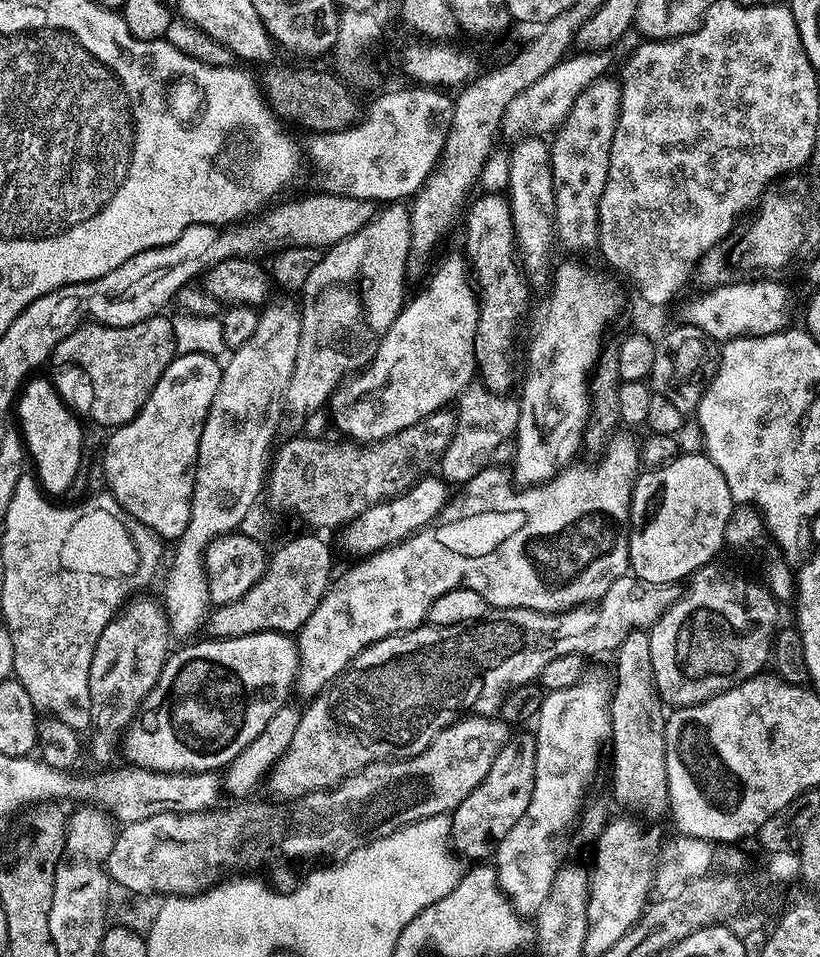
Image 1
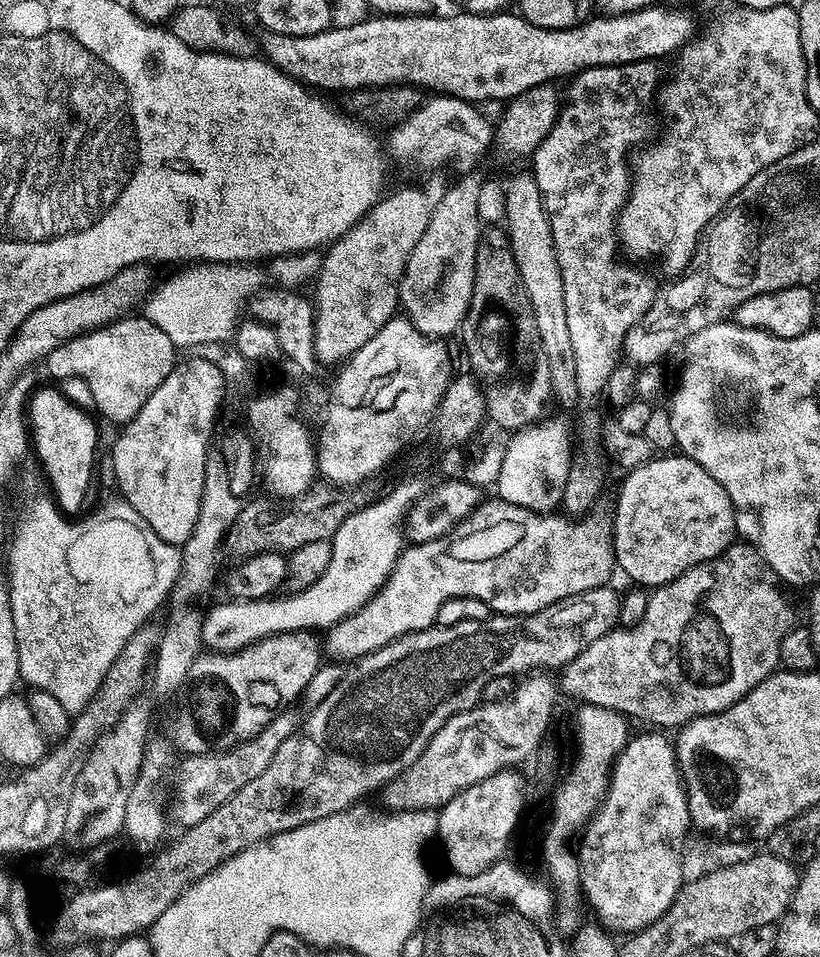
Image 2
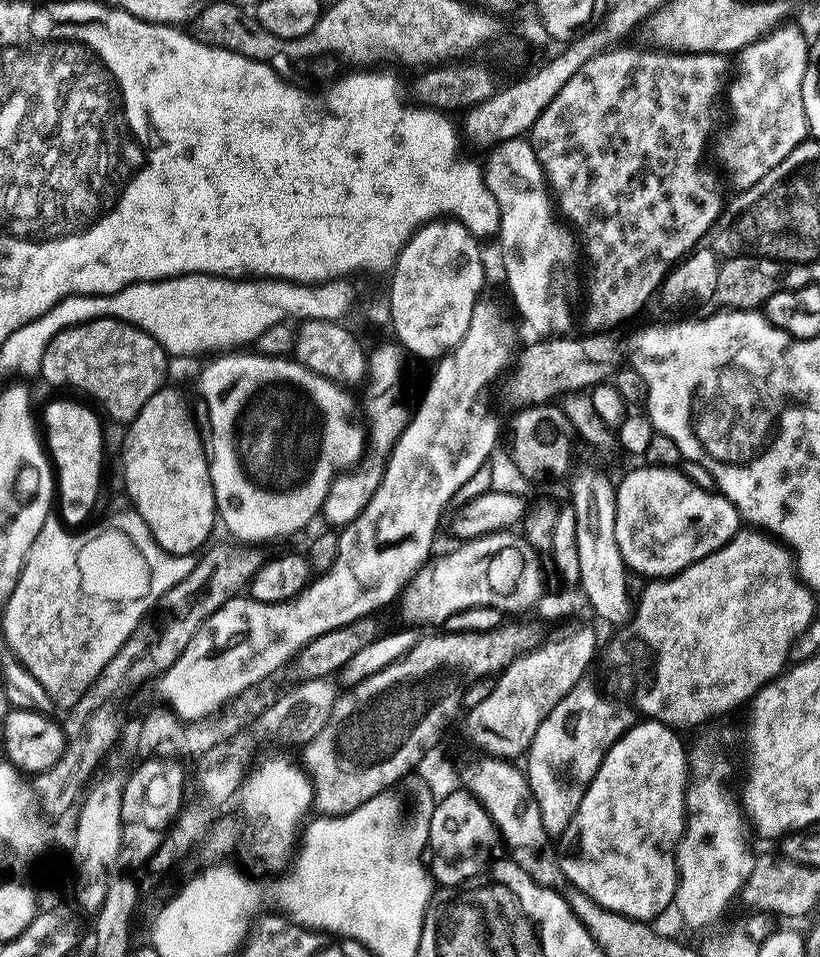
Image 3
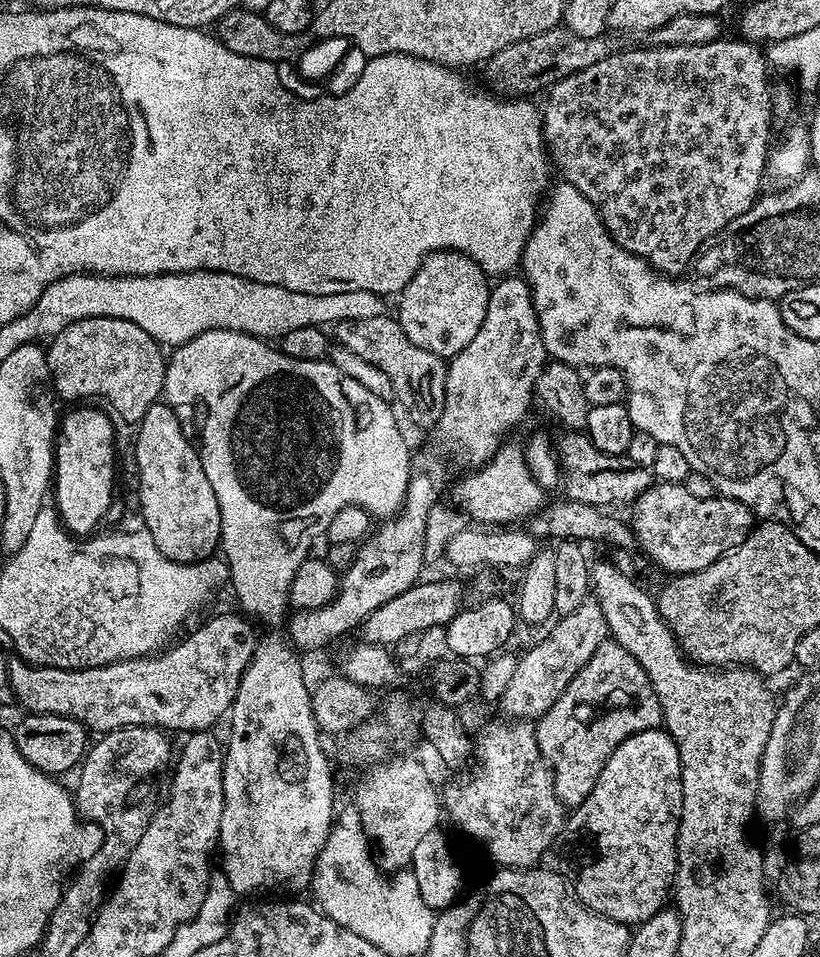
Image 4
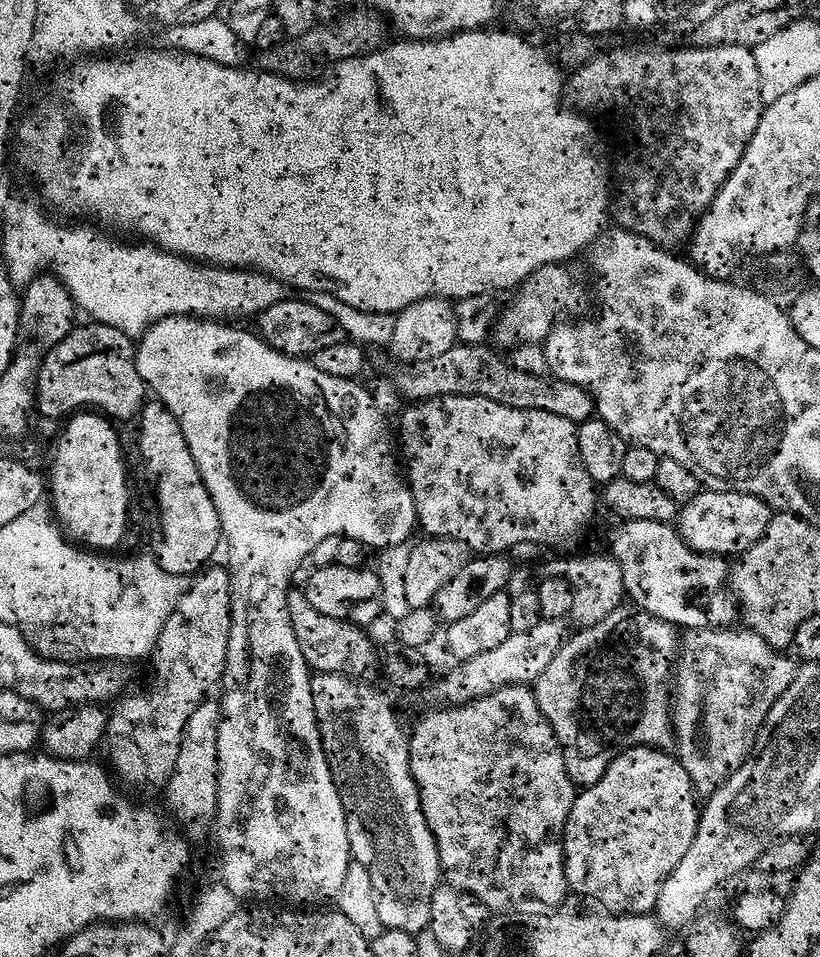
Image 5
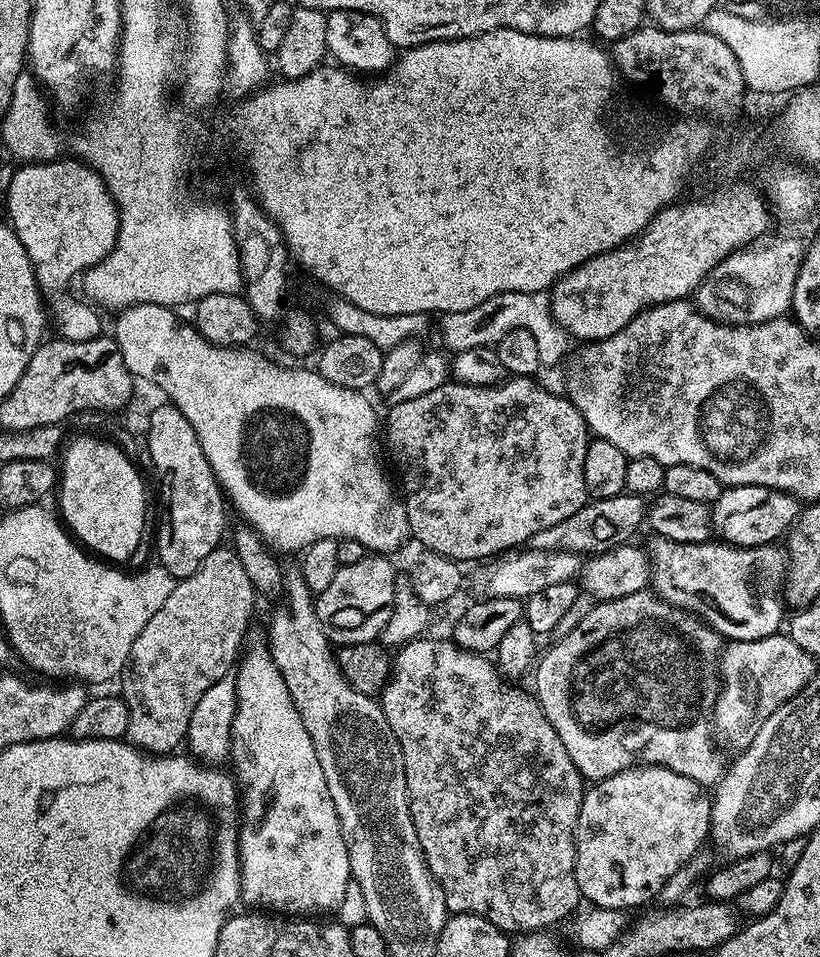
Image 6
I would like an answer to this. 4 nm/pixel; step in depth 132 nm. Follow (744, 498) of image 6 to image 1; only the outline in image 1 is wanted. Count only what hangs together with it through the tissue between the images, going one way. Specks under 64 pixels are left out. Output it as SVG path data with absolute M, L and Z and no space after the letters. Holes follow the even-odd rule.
M680 454L663 467L641 471L632 491L632 522L628 534L628 567L631 575L647 584L679 585L680 580L687 581L700 569L713 563L720 548L725 547L724 535L733 511L730 486L726 486L722 470L718 470L718 466L714 466L714 462L706 454Z

